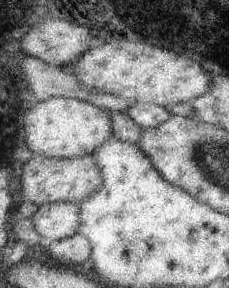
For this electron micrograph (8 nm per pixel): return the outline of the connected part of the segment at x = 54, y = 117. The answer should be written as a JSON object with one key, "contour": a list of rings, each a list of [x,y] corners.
{"contour":[[[76,98],[48,99],[26,115],[26,137],[32,151],[58,159],[78,159],[98,153],[114,139],[114,112]]]}

